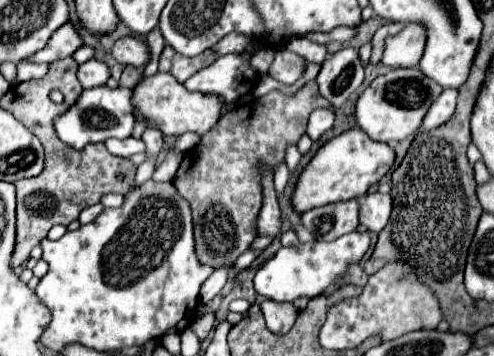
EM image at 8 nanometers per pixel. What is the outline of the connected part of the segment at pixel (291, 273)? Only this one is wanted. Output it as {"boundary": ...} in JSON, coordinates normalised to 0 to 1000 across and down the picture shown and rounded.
{"boundary":[[[715,649],[702,654],[670,683],[658,677],[630,677],[605,683],[601,694],[569,694],[557,722],[549,722],[516,772],[516,817],[536,840],[557,851],[593,851],[605,834],[646,834],[662,817],[670,795],[698,778],[706,744],[727,739],[749,688],[749,663],[743,652]]]}

